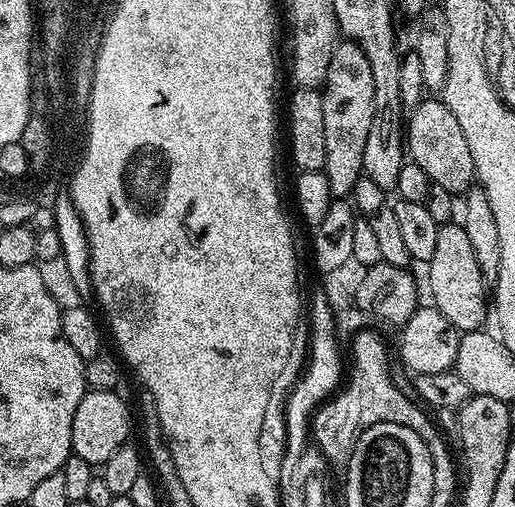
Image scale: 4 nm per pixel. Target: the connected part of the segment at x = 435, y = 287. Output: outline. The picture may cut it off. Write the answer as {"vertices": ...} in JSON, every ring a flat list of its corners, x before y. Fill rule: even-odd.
{"vertices":[[440,225,439,230,437,231,437,248,433,251,433,259,426,266,427,269,427,281,431,284,431,297,433,300,434,308,441,311,441,315,445,315,445,319,449,319,449,323,453,323,453,327,458,329,460,334,472,333,475,329,482,329,488,323,487,313,489,317,489,285,488,282,483,280,483,272,481,267,477,265,477,255,473,255,473,247,469,243,469,235,465,235,462,225]]}

